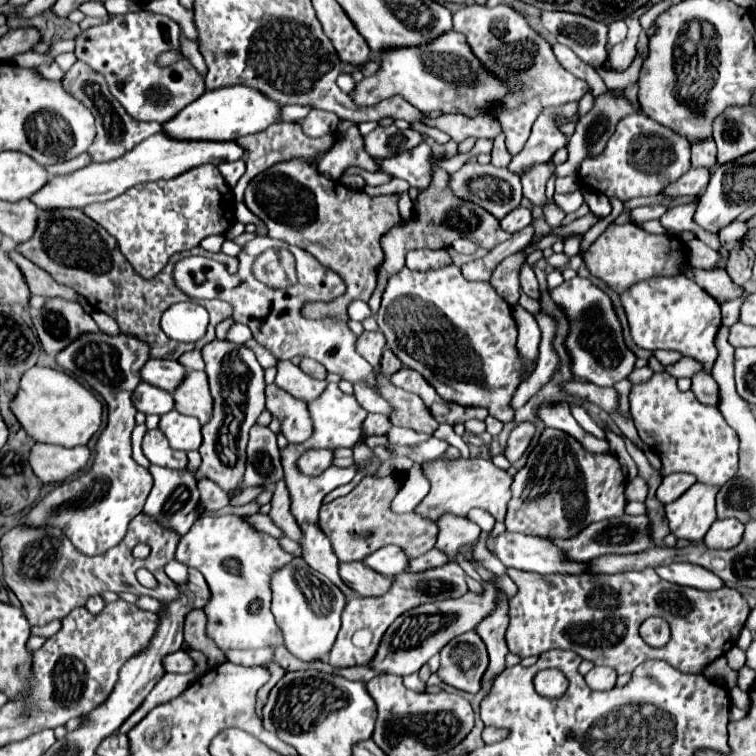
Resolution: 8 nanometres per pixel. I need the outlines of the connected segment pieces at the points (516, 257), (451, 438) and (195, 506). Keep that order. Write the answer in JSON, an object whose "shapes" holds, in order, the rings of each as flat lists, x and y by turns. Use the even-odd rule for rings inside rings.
{"shapes":[[[519,250,517,254,511,254,509,258,505,258,493,272,491,276,491,284,495,286,495,290,511,304,515,306,519,302,519,290,521,290,521,284,519,284,519,272,521,272,521,266,525,264,527,260,527,254,523,250]],[[439,426,439,428,433,432,433,436,435,436,435,438,441,438,441,440,447,440,451,446,457,446,457,448,461,450,461,456,463,458,470,458,467,444,463,442,463,438,461,438,461,436,457,436,457,434,453,432,453,428,451,428,451,426]],[[193,450,193,452,189,452,189,464,185,470,169,470,169,468,161,468,161,466,149,468,155,484,143,506,143,512,147,516,153,516,153,520,161,520,161,524,165,524,165,528,173,528,173,532,177,532,179,536,187,534,191,524,203,514,197,480,193,476,193,472,197,472,199,464,201,464,201,456,197,450]]]}

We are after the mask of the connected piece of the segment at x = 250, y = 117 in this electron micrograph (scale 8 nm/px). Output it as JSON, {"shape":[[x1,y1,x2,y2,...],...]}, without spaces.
{"shape":[[229,86,207,90,193,104,185,106,173,120,163,124,163,132,173,140,237,140,255,134,277,122,279,106,261,92,247,86]]}

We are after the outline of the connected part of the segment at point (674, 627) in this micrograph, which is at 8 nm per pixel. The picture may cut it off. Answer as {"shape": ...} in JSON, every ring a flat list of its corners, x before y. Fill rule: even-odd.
{"shape":[[645,568,643,572,623,572,623,574,581,574,581,576,537,576,533,572,507,570,517,582,519,592,509,600,509,628,505,632,507,648,513,654,539,656,547,650,573,650,581,658,589,658,597,666,611,666,617,674,633,672,641,662,657,658,669,662,673,668,685,674,701,674,713,660,723,656,739,638,741,628,749,616,747,600,733,588,721,588,717,592,703,592,661,580,655,568],[649,616,661,616,671,626,671,640,663,648,651,648,639,636,639,626]]}

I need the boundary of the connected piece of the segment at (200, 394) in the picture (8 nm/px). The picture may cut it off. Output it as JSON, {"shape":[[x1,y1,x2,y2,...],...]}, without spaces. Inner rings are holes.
{"shape":[[187,372,185,380,173,392,175,410,185,416,195,416,201,424,211,418,213,400,205,372]]}

